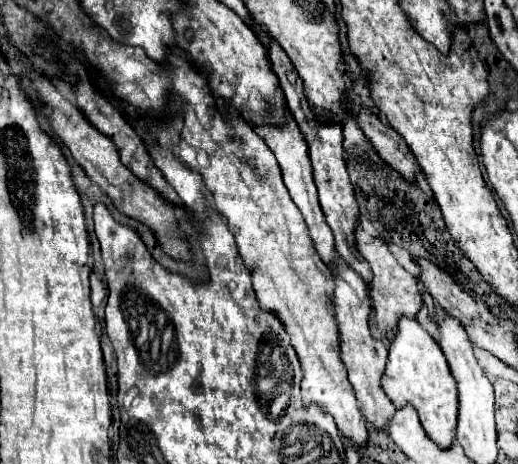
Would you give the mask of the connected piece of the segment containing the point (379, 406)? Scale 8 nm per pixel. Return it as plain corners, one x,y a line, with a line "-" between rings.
338,257
338,273
334,275
336,281
336,291
334,291
334,309
338,317
338,327
340,327
340,353
342,361
348,369
348,379
354,387
356,399
360,403
360,409
366,417
366,421
378,429
386,431
388,419
394,415
394,405
386,397
382,389
382,369
386,367
386,357
388,357
388,347
382,341
376,341
370,335
368,329
368,317
370,317
370,297
368,297
368,287
362,281
362,277
354,271
348,269
348,265

